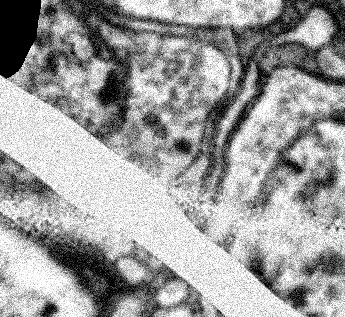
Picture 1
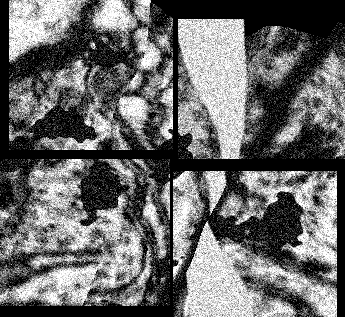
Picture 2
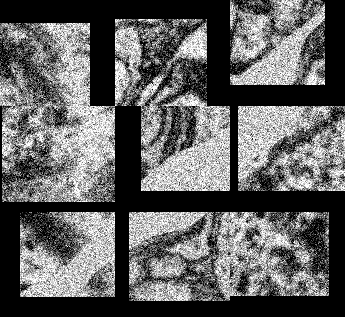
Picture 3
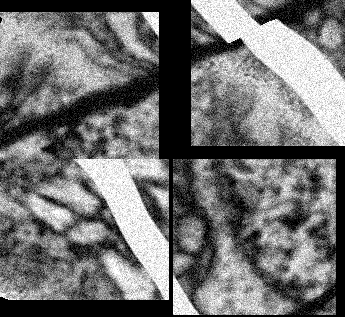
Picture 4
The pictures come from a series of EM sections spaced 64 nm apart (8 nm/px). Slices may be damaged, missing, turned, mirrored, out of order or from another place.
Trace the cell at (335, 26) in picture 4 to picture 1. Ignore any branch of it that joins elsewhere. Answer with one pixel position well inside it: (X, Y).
(176, 291)

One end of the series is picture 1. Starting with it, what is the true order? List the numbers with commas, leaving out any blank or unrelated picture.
1, 2, 3, 4

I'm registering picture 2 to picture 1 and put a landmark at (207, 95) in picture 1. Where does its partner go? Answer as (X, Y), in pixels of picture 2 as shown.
(128, 235)

